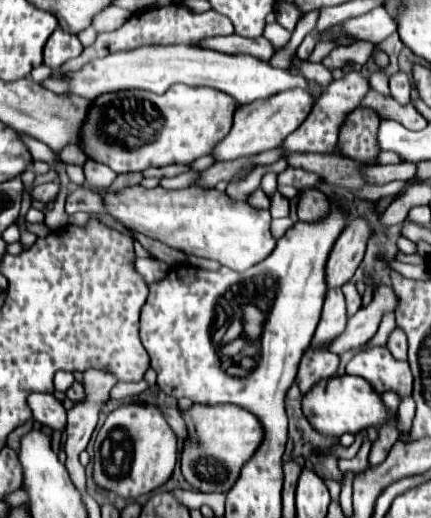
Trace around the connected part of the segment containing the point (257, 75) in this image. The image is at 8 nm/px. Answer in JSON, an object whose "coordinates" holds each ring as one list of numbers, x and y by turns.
{"coordinates":[[143,46,129,52,115,52,105,58,93,60,83,66,79,72,67,74,71,82,63,82,63,90,71,90,77,96,83,98,97,98,105,92,117,92,117,90,129,90,129,88,141,88,155,94,163,94,173,84,185,84,185,86,209,86,215,90,221,90,237,100,237,104,249,104,255,100,267,100,279,92,291,90,291,88,303,88,309,90,313,102,317,102,325,88,309,82,301,74,291,74,287,68,275,68,265,60,259,60,249,54,223,54,215,50,203,50,195,46]]}

